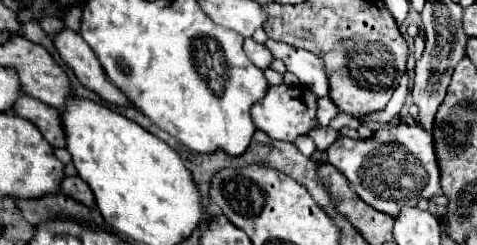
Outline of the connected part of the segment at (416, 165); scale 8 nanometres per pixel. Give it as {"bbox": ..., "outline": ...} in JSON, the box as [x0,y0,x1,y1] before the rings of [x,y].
{"bbox":[327,125,443,217],"outline":[[[417,125],[375,131],[371,139],[353,141],[339,137],[327,151],[327,161],[337,167],[349,181],[351,189],[373,209],[397,217],[401,207],[417,205],[419,199],[433,199],[443,195],[441,171],[437,153],[433,149],[433,135]]]}

